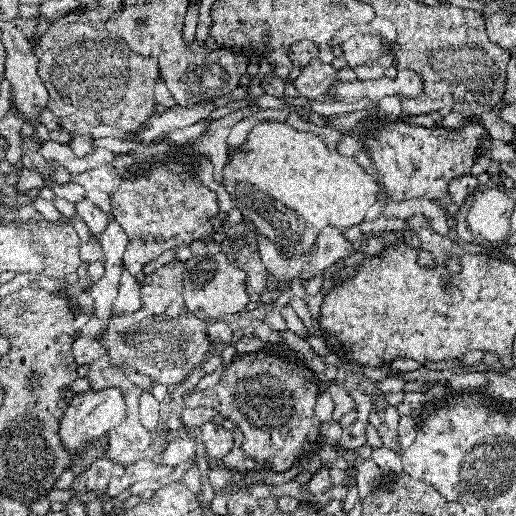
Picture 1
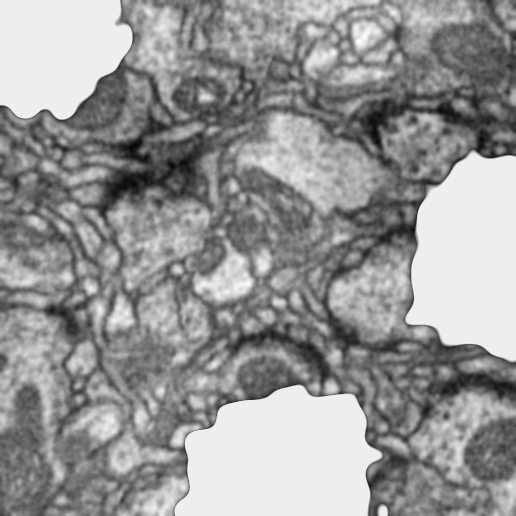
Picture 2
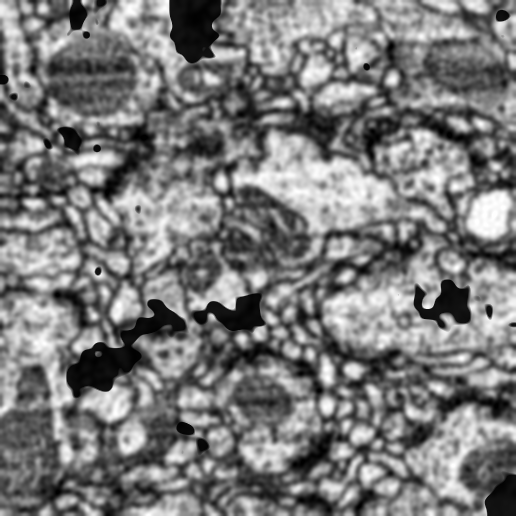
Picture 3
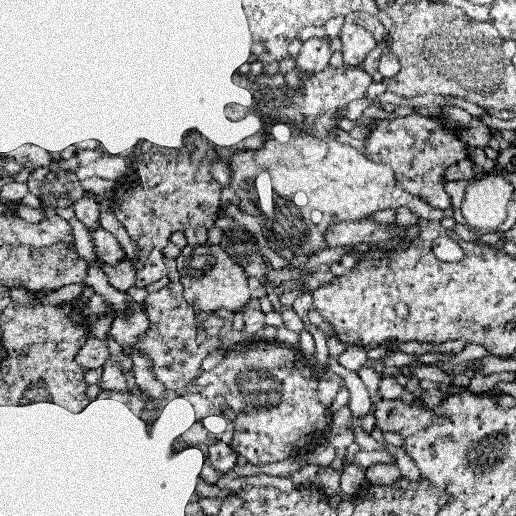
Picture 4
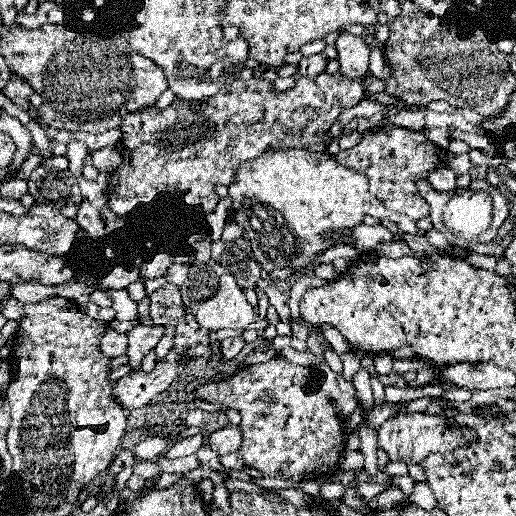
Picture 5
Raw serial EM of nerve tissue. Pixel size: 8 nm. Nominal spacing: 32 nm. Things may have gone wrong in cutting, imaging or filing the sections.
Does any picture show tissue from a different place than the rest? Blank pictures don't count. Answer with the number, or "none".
none

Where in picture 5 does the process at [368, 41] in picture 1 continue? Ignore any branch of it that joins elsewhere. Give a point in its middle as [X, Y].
[353, 55]

